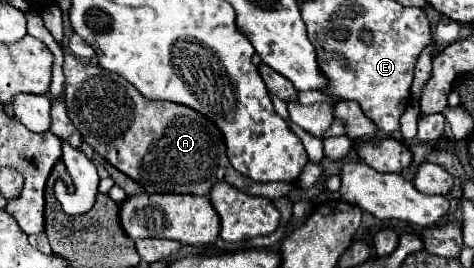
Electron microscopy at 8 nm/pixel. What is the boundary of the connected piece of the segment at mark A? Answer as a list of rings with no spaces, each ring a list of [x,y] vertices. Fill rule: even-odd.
[[[64,50],[63,52],[64,76],[66,76],[64,102],[66,102],[68,118],[72,120],[76,130],[82,134],[82,140],[86,144],[90,144],[114,168],[124,172],[134,182],[142,184],[142,188],[148,194],[174,192],[174,194],[208,196],[216,182],[228,182],[230,186],[238,188],[244,194],[264,196],[268,200],[278,200],[278,198],[288,196],[292,192],[292,186],[286,186],[282,182],[262,184],[262,182],[254,182],[254,180],[242,176],[238,170],[234,170],[226,158],[226,146],[224,146],[220,130],[210,120],[206,120],[202,114],[198,114],[192,108],[186,108],[182,104],[164,102],[164,100],[148,100],[128,80],[122,80],[122,76],[110,74],[108,70],[100,68],[98,64],[84,64],[74,54],[66,53]]]

